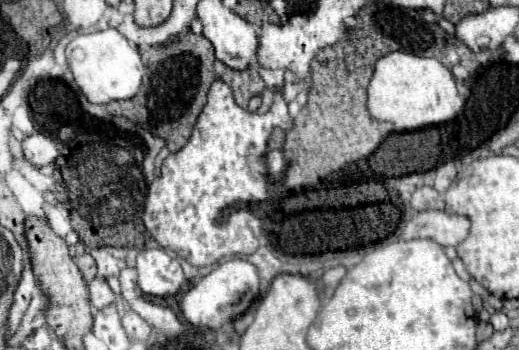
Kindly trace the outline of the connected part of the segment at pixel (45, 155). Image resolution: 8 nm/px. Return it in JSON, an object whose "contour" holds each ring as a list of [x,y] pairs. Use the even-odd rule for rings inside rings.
{"contour":[[[38,130],[34,134],[30,134],[28,138],[24,138],[22,148],[24,148],[24,156],[34,166],[52,164],[56,160],[56,156],[58,156],[56,140],[52,136],[48,136],[48,134],[40,134]]]}

